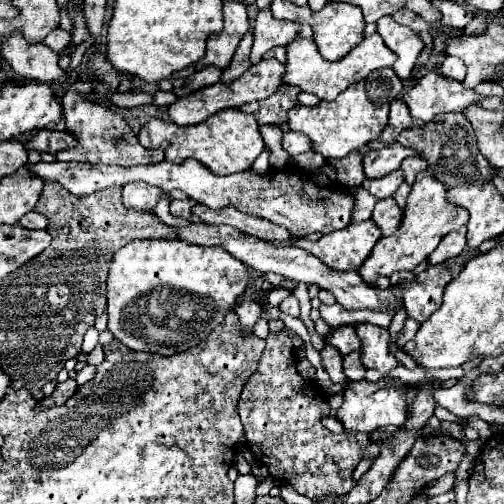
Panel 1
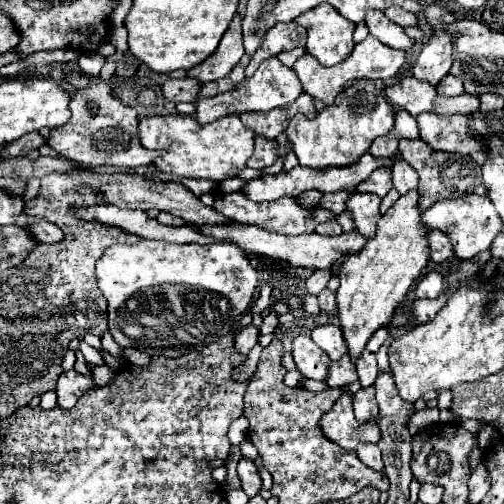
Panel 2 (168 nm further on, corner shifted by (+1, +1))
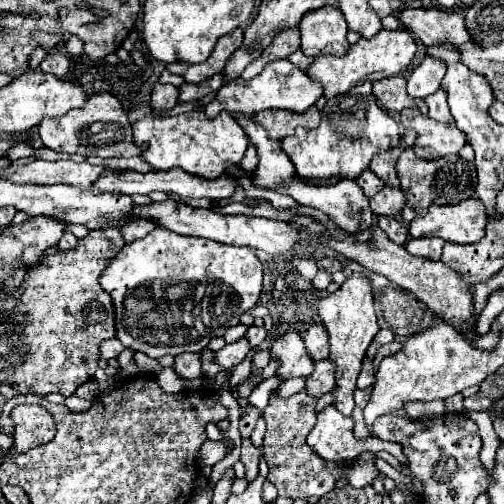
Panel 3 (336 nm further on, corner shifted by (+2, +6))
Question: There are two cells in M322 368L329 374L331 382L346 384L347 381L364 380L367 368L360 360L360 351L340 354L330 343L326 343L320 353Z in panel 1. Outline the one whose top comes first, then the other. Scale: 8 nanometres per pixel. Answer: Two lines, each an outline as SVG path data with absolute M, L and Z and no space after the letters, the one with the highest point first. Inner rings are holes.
M327 342L324 348L322 348L320 357L322 368L329 374L331 382L342 385L346 384L348 379L347 376L344 376L344 354L340 354L340 352L336 351L336 349Z
M360 351L344 355L343 368L344 376L347 376L348 381L364 380L365 374L367 374L367 368L364 368L362 360L360 360Z

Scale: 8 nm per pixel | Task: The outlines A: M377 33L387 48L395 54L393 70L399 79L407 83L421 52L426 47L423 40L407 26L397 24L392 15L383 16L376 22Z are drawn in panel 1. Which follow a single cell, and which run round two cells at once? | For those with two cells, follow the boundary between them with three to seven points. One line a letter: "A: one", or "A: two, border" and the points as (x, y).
A: one

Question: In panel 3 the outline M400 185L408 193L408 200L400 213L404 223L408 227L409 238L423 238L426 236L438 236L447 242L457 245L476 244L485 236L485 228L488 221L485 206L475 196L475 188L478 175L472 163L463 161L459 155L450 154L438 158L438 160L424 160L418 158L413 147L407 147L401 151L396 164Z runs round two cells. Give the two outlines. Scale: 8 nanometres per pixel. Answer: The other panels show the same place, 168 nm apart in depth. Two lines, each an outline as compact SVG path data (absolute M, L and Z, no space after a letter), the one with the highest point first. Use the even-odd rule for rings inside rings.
M407 147L401 151L396 164L400 185L408 193L408 200L400 213L404 223L411 223L414 218L424 216L430 205L456 204L466 198L475 196L475 188L478 175L472 163L463 161L459 155L450 154L438 158L438 160L424 160L418 158L413 147Z
M466 198L456 204L430 205L427 214L411 220L407 224L409 238L423 238L426 236L438 236L447 242L457 245L476 244L485 236L485 228L488 221L485 206L479 198Z

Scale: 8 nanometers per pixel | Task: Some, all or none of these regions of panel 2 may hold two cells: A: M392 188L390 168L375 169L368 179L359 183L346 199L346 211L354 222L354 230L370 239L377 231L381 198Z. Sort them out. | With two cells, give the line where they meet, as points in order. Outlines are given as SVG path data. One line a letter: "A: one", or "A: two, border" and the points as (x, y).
A: two, border (356, 190), (359, 192), (374, 192), (381, 197)

